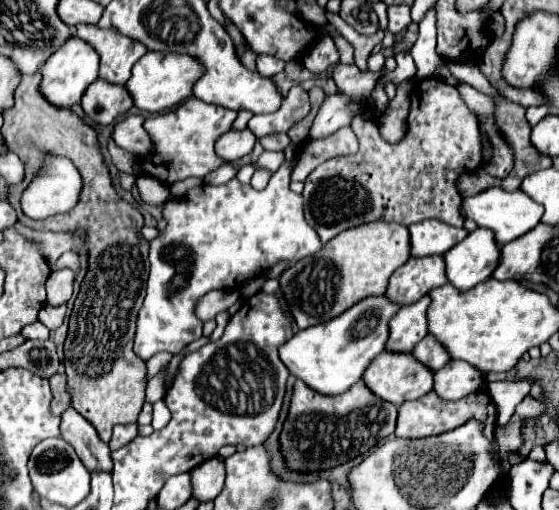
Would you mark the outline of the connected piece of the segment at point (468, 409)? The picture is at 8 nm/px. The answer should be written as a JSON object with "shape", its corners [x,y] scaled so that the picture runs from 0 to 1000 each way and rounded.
{"shape":[[[868,765],[846,769],[825,784],[803,788],[803,784],[789,784],[778,769],[767,769],[739,788],[721,788],[714,796],[714,824],[710,824],[710,843],[707,851],[717,859],[753,859],[753,855],[778,855],[782,847],[803,847],[807,839],[818,839],[825,831],[832,831],[832,824],[853,820],[868,831],[868,855],[878,863],[886,831],[889,831],[889,804],[886,792],[878,784],[878,776]]]}

